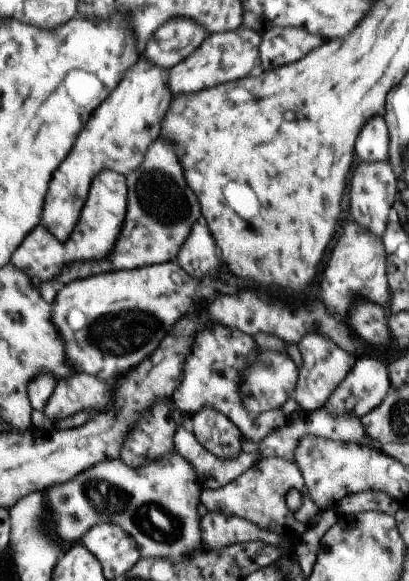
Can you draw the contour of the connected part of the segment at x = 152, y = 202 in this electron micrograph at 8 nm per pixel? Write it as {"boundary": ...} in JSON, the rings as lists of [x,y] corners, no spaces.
{"boundary":[[[164,135],[150,144],[138,168],[125,175],[126,213],[114,249],[102,261],[73,263],[55,278],[55,285],[116,270],[133,270],[149,265],[175,261],[180,246],[191,227],[201,219],[199,205],[190,187],[184,182],[175,146]]]}

